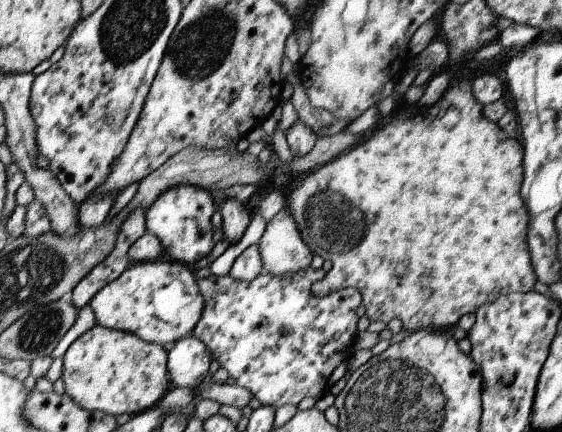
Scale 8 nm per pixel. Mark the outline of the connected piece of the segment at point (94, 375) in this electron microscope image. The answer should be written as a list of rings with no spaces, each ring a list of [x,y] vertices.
[[[104,326],[91,327],[63,355],[65,393],[88,411],[136,416],[158,405],[168,389],[167,349],[152,345],[130,332]]]

